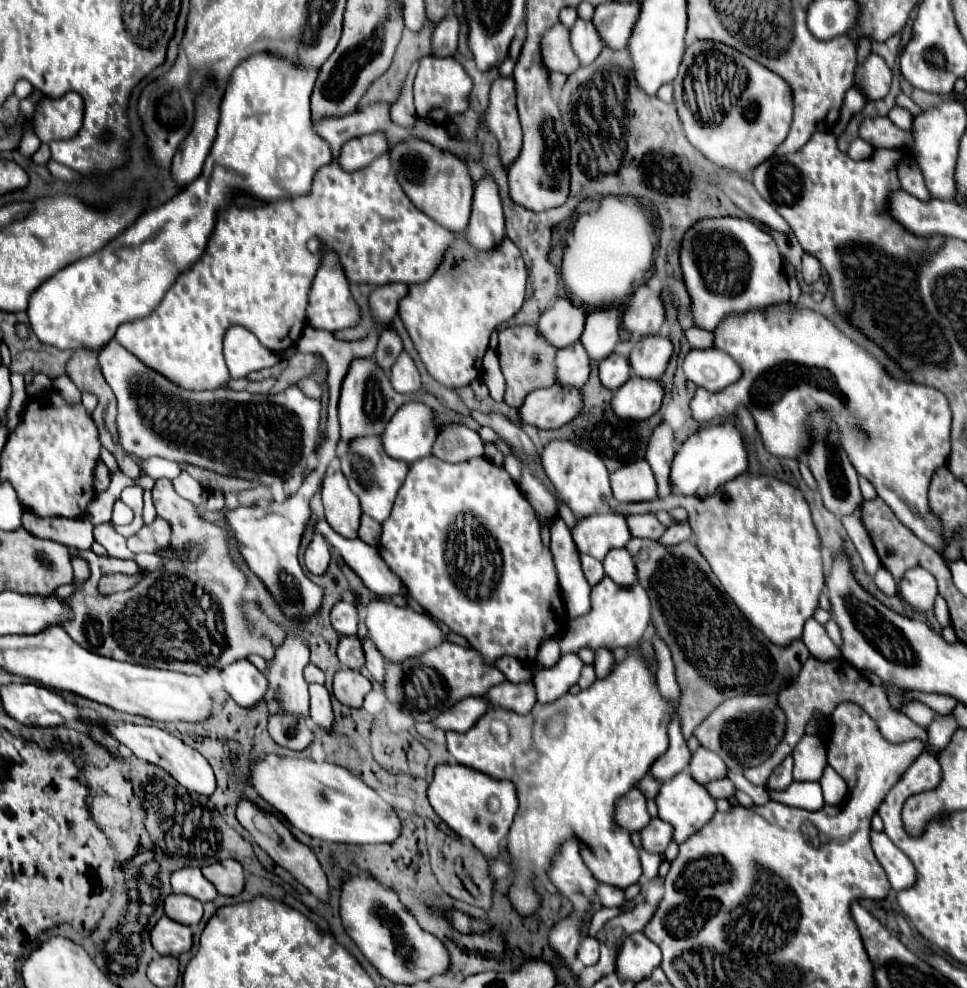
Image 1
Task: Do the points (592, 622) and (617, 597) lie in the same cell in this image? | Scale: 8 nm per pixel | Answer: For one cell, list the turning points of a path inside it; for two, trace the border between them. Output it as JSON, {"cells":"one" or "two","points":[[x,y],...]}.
{"cells":"one","points":[[605,610]]}

